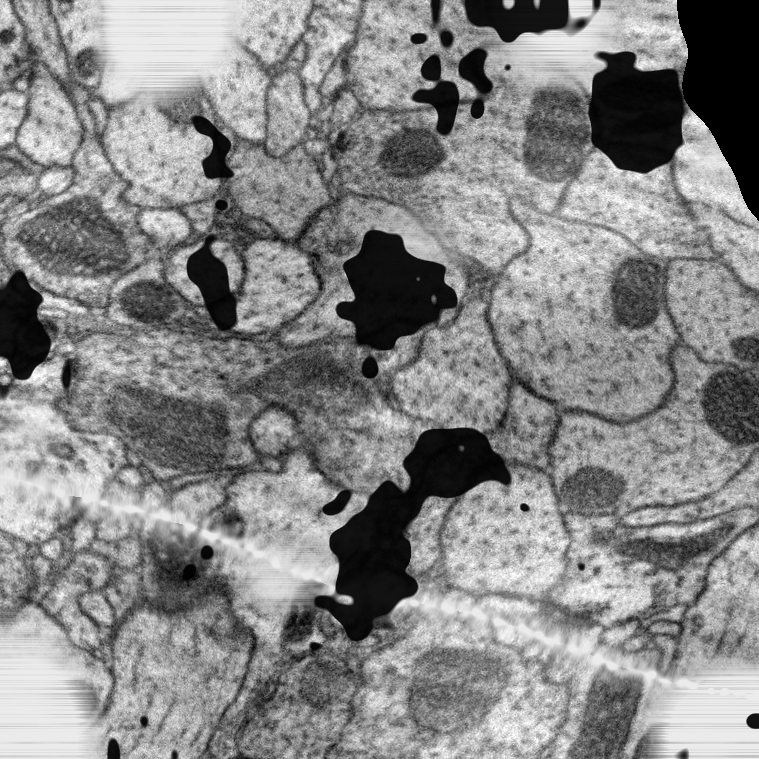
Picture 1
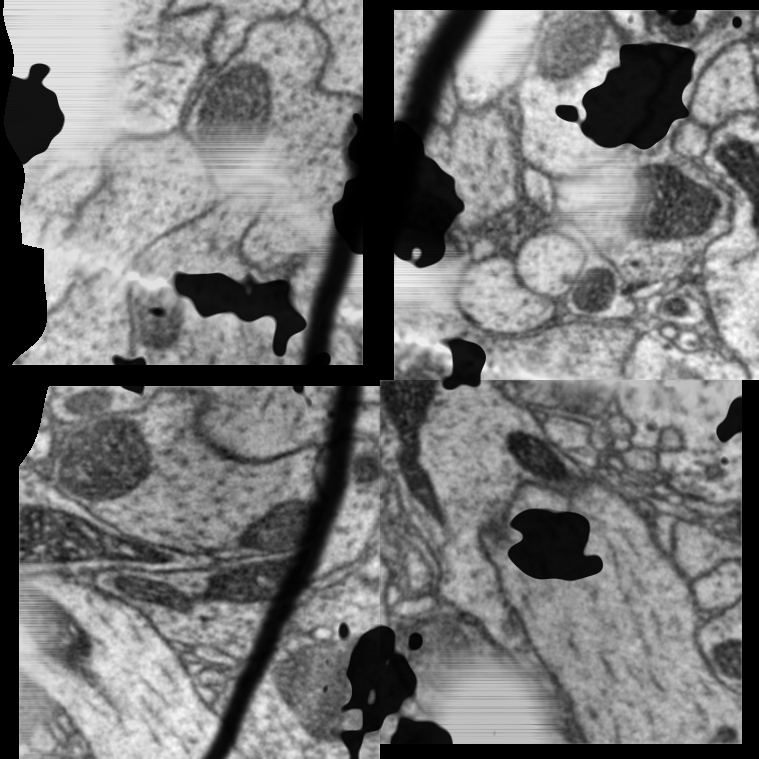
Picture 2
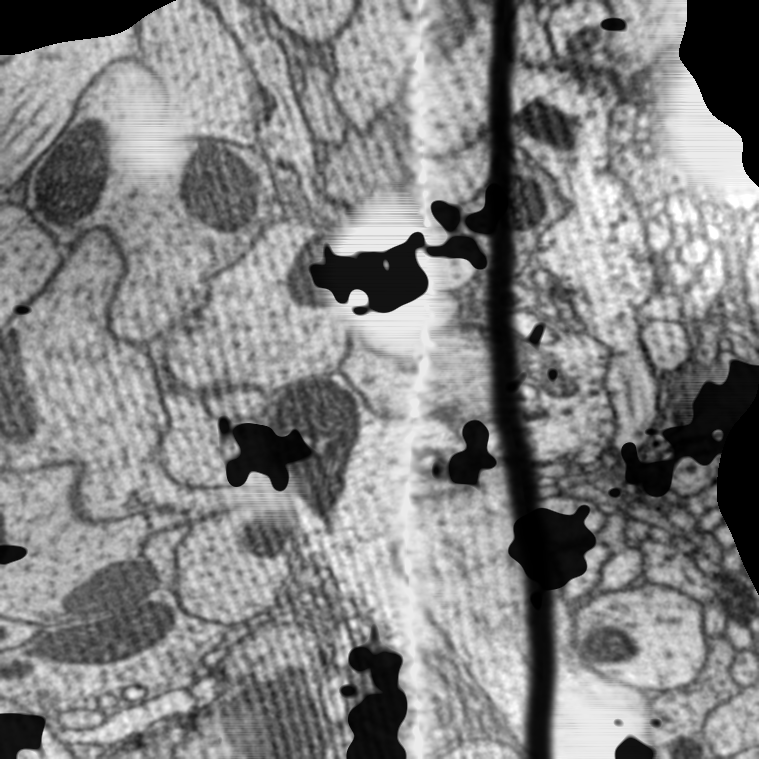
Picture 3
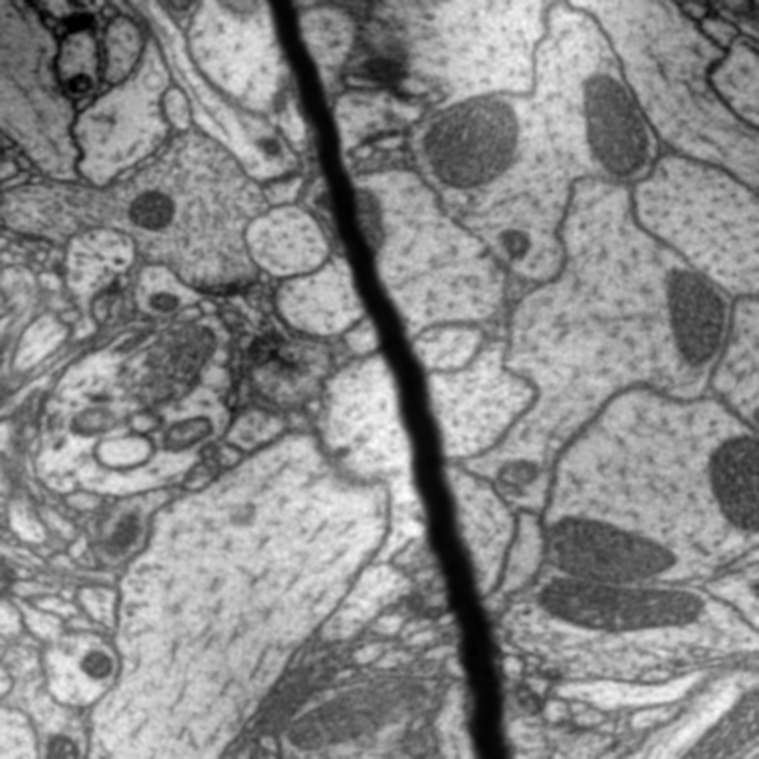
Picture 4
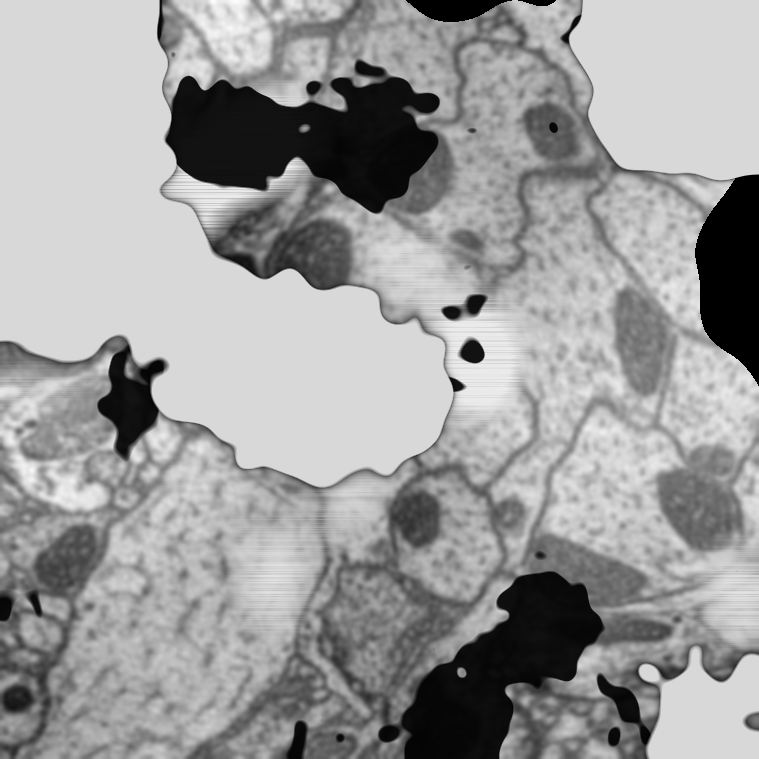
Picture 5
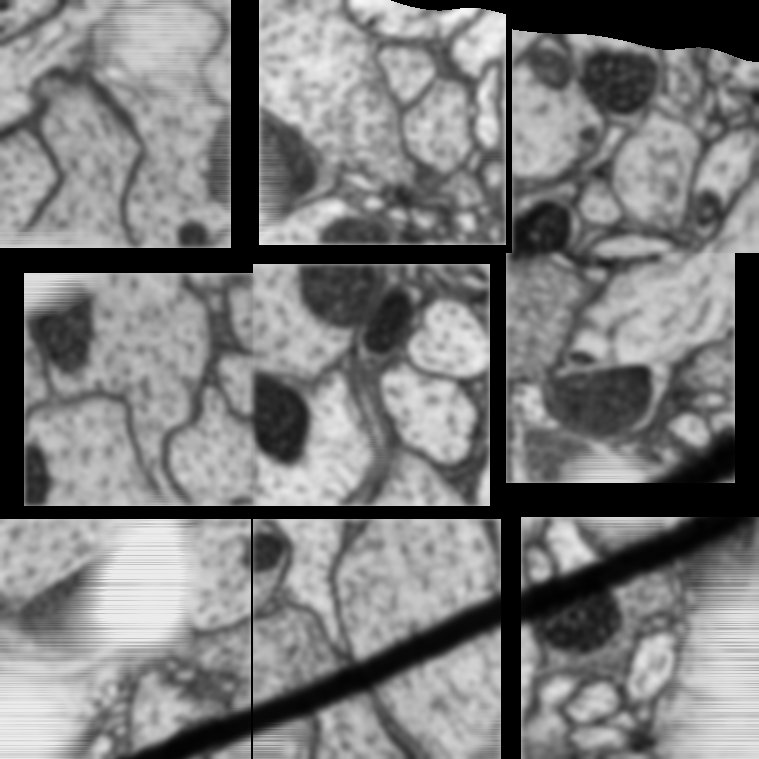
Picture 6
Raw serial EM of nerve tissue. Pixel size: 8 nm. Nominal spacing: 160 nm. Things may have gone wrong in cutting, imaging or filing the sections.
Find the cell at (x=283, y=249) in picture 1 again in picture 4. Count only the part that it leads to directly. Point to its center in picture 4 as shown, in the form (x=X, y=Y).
(x=326, y=305)

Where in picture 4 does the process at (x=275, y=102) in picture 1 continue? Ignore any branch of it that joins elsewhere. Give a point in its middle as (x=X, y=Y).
(x=321, y=43)

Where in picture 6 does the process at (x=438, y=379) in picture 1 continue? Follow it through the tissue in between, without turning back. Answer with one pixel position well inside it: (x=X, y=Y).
(x=223, y=461)

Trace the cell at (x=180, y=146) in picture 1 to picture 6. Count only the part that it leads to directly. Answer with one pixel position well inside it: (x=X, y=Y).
(x=548, y=115)

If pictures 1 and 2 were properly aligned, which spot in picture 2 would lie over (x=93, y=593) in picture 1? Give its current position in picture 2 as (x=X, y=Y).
(x=688, y=561)

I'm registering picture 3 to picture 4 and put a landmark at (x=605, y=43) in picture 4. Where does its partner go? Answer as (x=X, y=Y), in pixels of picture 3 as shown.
(x=92, y=83)

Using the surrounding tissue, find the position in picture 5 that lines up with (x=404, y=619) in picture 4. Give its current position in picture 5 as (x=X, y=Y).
(x=341, y=665)

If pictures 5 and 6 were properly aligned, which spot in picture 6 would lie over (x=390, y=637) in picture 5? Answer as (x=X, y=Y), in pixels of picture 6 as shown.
(x=269, y=671)

